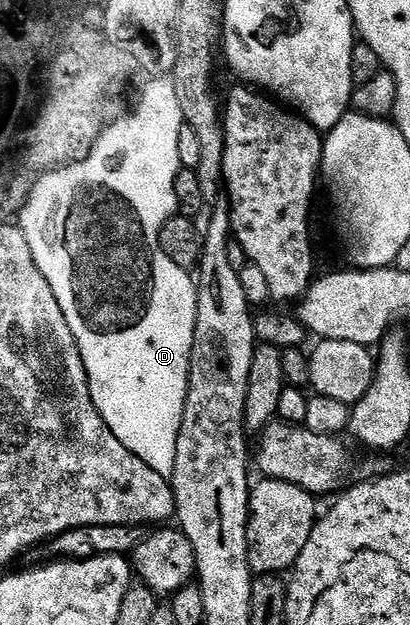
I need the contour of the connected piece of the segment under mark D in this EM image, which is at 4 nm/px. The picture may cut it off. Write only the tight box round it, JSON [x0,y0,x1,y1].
[17,79,199,479]

